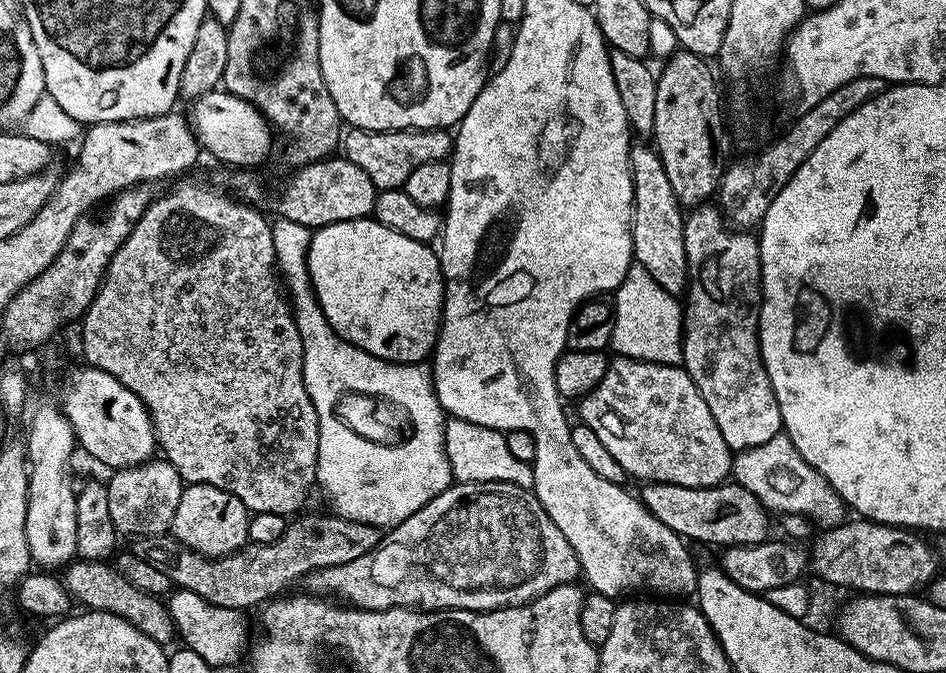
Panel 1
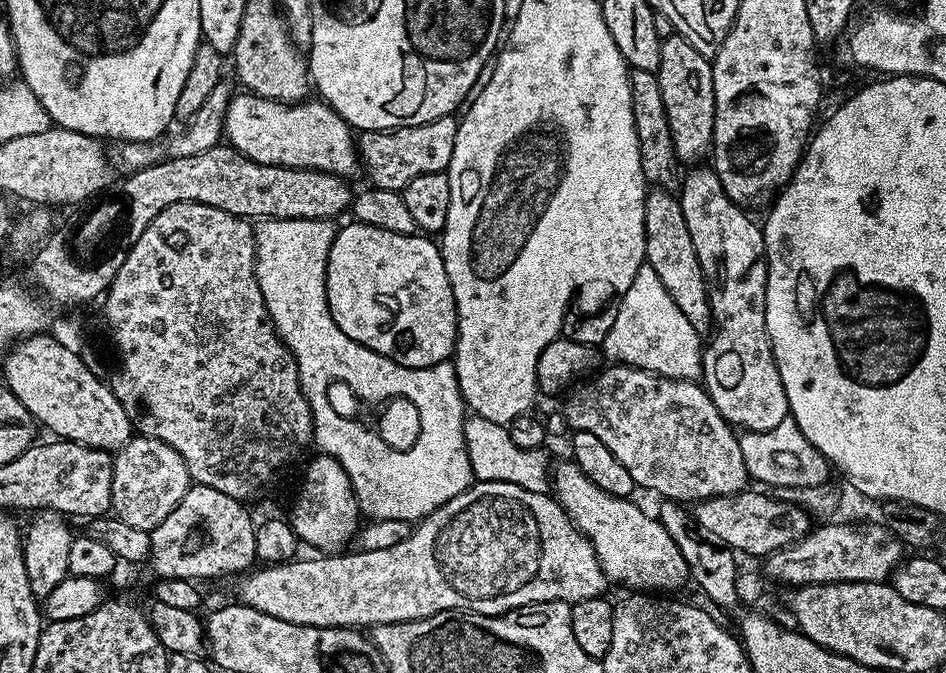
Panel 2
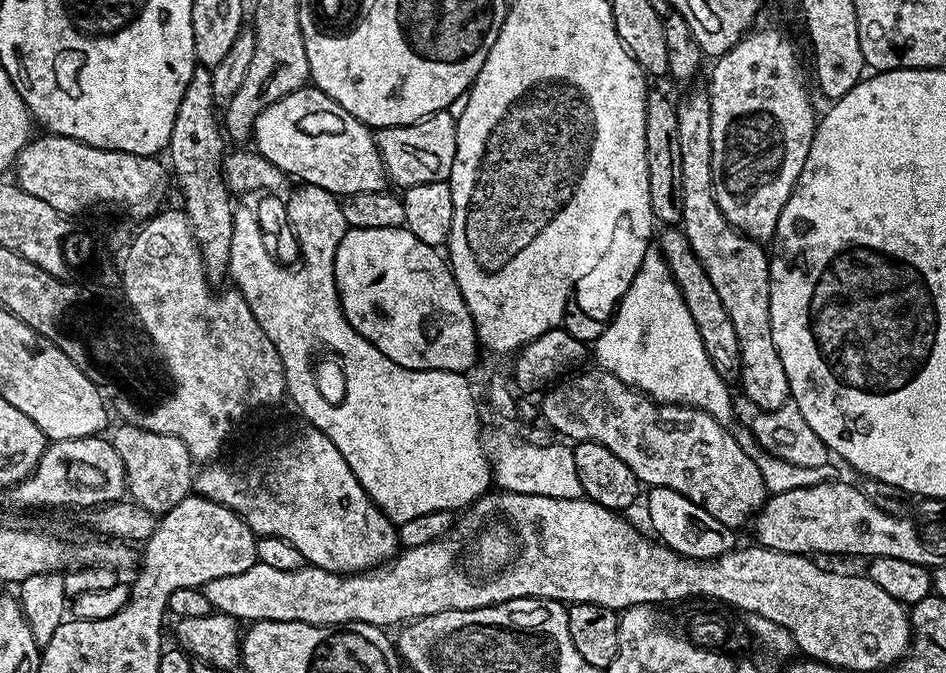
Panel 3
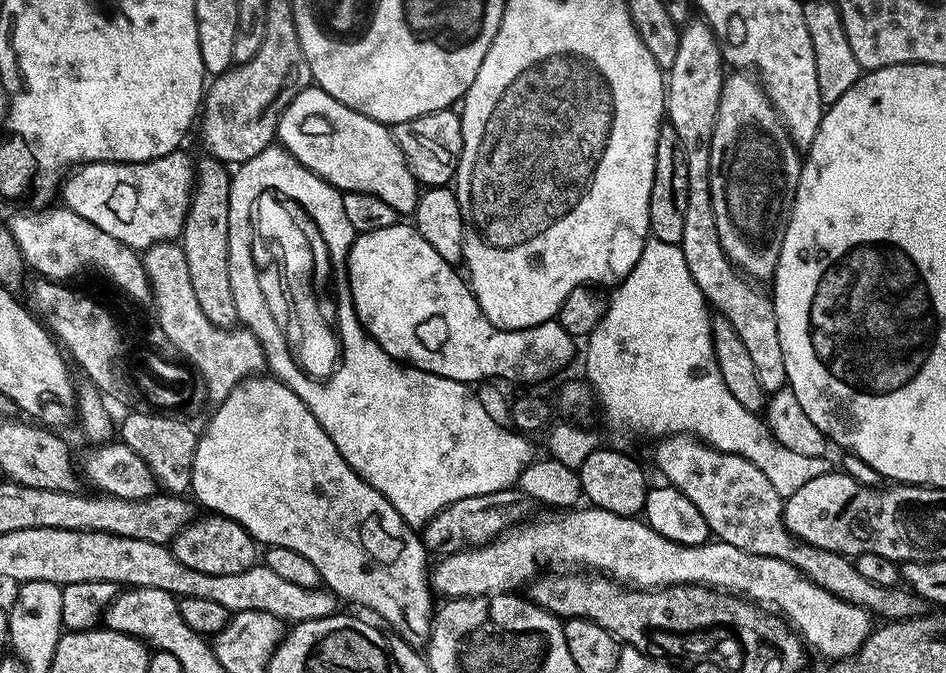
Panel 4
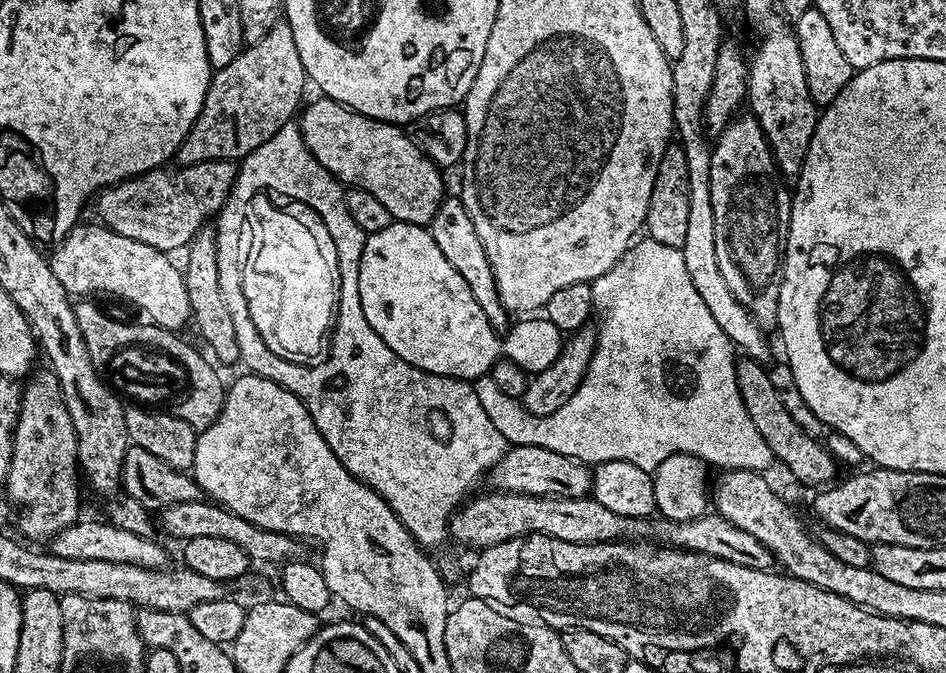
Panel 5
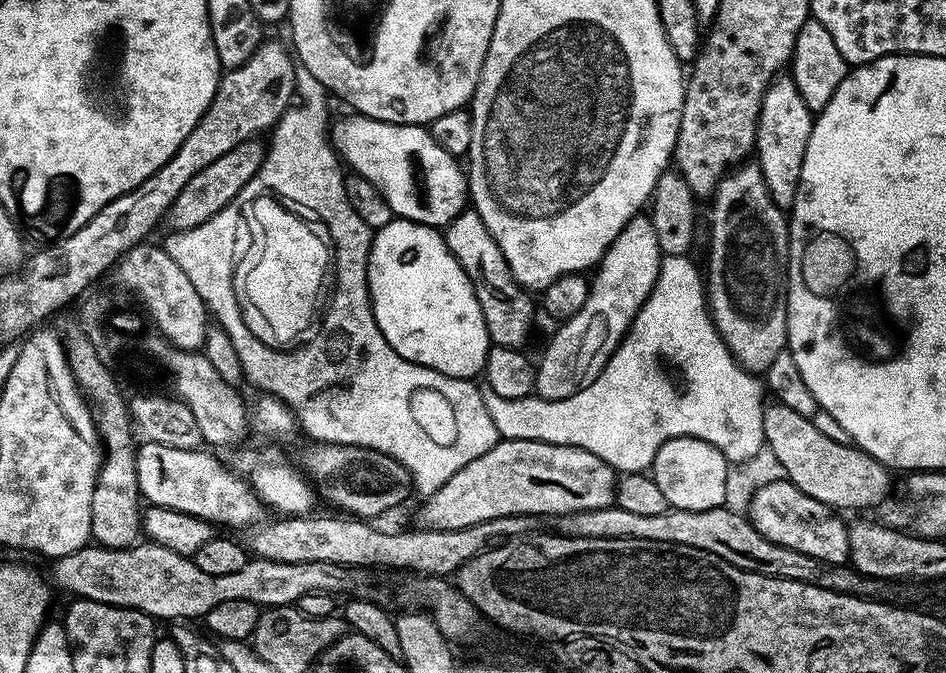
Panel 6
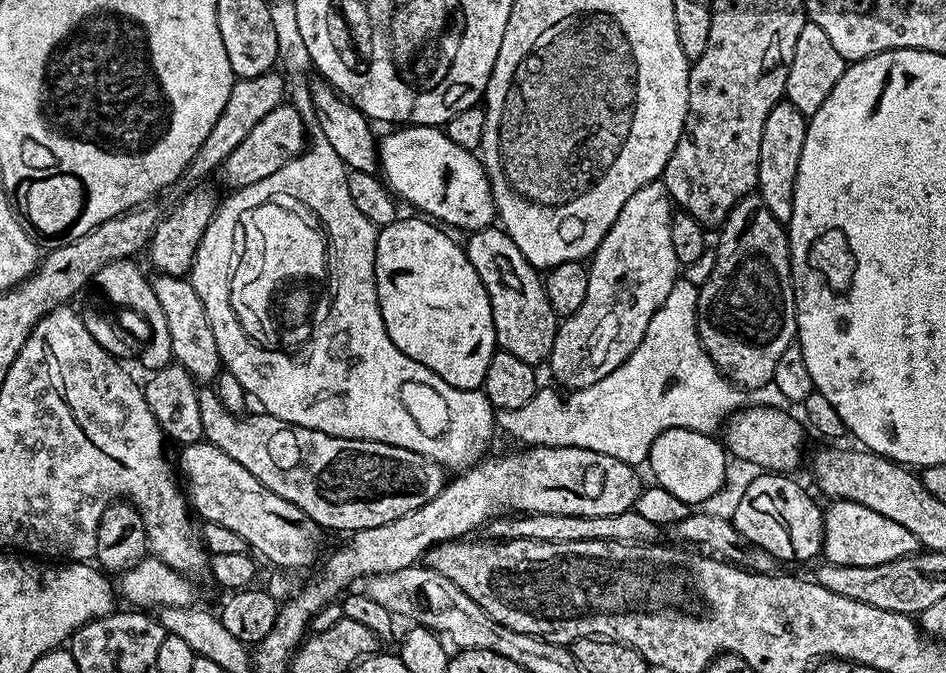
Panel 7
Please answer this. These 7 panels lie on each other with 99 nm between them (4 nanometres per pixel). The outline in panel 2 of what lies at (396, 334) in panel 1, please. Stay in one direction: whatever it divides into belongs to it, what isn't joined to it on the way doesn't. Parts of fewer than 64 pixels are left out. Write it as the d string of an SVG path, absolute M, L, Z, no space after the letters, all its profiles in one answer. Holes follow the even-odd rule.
M348 222L345 228L341 227L336 233L334 242L330 246L328 261L326 262L326 294L330 314L334 322L338 322L338 330L346 334L346 338L354 338L362 346L398 362L402 366L411 368L425 368L435 364L445 363L456 350L456 303L454 302L454 290L450 286L450 278L446 274L444 259L440 254L440 245L435 239L424 234L394 234L390 230L378 230L374 226L366 226L355 222Z

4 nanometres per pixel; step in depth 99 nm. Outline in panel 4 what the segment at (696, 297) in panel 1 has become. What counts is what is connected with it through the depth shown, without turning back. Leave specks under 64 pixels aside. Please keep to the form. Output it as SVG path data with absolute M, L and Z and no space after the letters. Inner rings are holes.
M689 19L680 28L674 66L666 69L664 97L667 123L678 130L678 138L682 138L682 150L686 154L686 222L682 225L680 249L686 258L686 266L690 266L690 278L694 278L709 305L719 315L725 316L734 330L738 330L750 359L754 361L758 382L762 382L765 393L771 394L788 383L776 311L771 295L745 276L722 250L710 194L710 142L714 138L714 122L718 118L718 102L722 98L725 75L724 56L720 53L712 27L705 24L703 19Z

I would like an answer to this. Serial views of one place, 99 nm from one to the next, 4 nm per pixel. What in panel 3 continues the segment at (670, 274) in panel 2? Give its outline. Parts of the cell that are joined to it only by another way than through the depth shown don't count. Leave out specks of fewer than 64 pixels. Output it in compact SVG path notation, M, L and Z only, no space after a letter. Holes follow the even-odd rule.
M668 226L663 231L658 236L659 251L663 252L664 259L672 270L672 277L680 287L682 298L690 310L690 318L694 318L694 326L698 326L698 334L702 334L702 346L706 346L710 366L714 366L714 370L718 370L718 374L726 382L735 381L740 374L740 346L734 322L730 322L730 314L726 314L726 306L722 306L722 298L718 298L714 282L710 282L706 270L702 270L702 262L698 262L698 254L694 254L683 230Z

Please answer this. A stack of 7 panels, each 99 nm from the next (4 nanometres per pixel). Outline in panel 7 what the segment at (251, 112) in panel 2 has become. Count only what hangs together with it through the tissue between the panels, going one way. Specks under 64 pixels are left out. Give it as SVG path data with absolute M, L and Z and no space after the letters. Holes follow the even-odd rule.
M400 126L389 132L392 133L385 140L381 139L378 144L378 168L393 196L403 203L405 200L406 203L413 204L420 211L417 213L449 229L487 228L497 219L492 191L488 185L488 175L484 173L484 166L480 163L476 152L462 150L462 146L450 142L447 131L436 126Z

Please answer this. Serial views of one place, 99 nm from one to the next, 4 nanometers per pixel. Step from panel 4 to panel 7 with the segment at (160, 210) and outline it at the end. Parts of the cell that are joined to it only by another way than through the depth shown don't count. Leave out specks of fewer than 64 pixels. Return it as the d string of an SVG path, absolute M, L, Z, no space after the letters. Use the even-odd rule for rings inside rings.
M281 102L274 110L270 110L270 114L266 114L266 118L262 118L262 122L258 122L258 126L254 126L254 130L250 130L250 134L246 134L246 138L242 138L242 142L238 142L234 151L224 159L222 173L229 184L227 187L235 190L262 182L262 178L270 178L274 170L286 166L286 162L300 155L306 147L304 120L300 111L288 102Z

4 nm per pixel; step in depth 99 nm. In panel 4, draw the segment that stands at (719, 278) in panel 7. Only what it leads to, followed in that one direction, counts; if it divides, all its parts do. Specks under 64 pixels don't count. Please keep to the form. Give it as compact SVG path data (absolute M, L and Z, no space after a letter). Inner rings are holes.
M739 70L725 75L722 98L718 102L718 118L714 122L714 138L710 142L710 194L718 226L718 242L722 242L722 250L730 262L753 281L768 282L776 274L801 163L802 156L796 143L788 137L776 108L759 83L749 73Z

